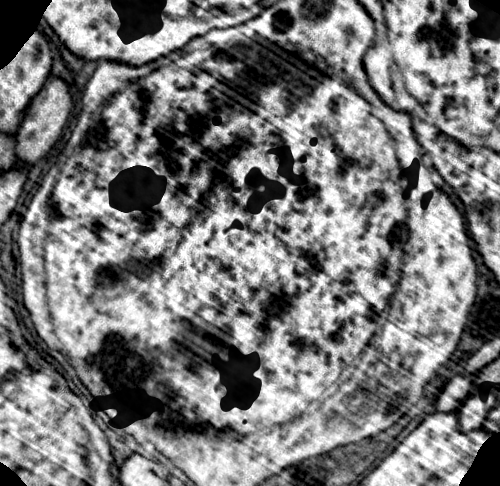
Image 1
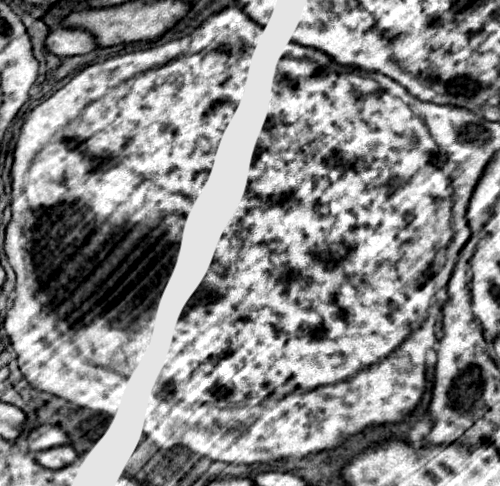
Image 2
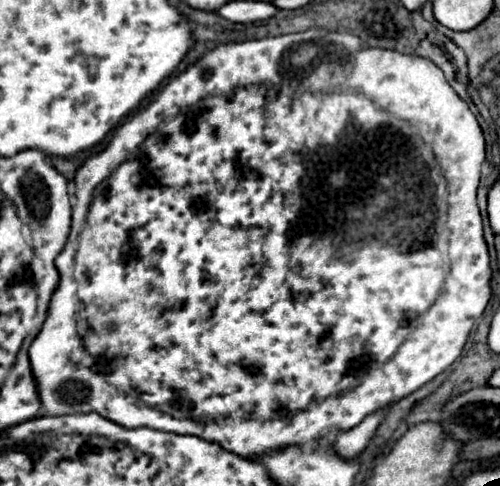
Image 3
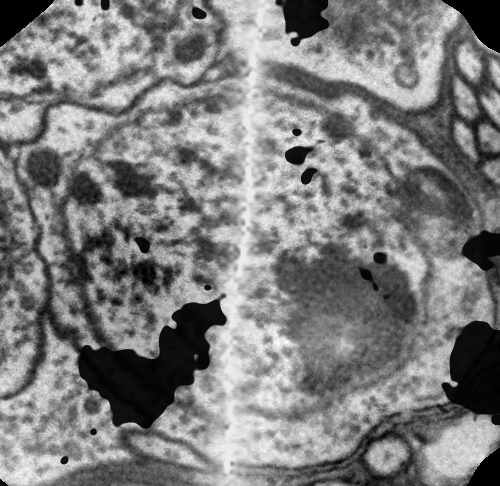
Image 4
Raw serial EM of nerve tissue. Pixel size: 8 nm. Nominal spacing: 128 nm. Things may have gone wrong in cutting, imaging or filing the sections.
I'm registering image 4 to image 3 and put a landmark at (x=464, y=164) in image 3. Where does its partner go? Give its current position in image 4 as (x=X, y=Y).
(x=419, y=387)

